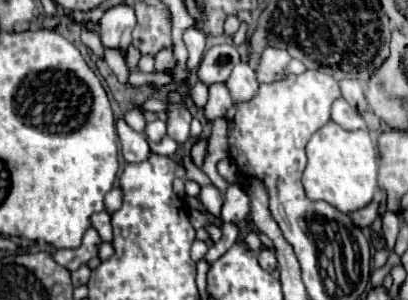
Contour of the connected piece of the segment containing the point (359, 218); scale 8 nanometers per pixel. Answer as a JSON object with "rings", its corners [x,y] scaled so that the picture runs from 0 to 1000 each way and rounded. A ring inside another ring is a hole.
{"rings":[[[909,670],[909,683],[870,703],[870,710],[860,717],[860,730],[865,730],[865,743],[880,750],[880,757],[904,757],[904,750],[914,743],[914,730],[924,723],[924,697],[929,697],[929,677],[924,677],[924,670]]]}

